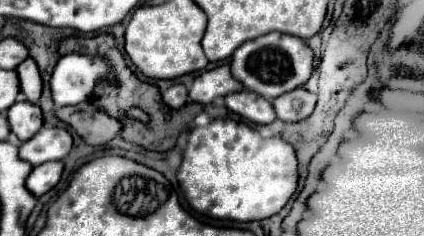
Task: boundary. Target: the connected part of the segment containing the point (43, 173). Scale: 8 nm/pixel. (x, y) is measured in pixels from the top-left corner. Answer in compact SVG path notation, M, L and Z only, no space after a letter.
M49 161L49 165L39 165L27 177L27 187L35 197L39 197L59 183L61 173L63 173L63 161Z

